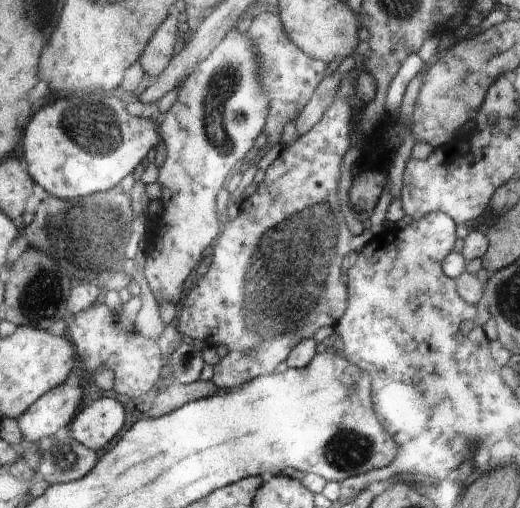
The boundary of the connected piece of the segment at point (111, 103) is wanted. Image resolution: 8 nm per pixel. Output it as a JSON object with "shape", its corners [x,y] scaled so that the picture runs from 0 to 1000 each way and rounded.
{"shape":[[[196,177],[162,193],[115,193],[85,209],[62,232],[42,291],[69,362],[100,386],[142,394],[219,370],[304,280],[308,264],[292,236],[254,232],[235,197]]]}

